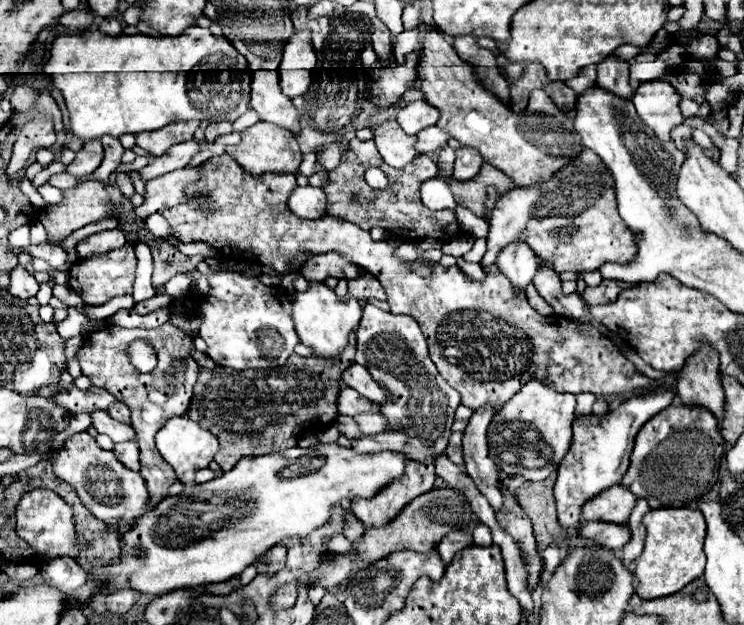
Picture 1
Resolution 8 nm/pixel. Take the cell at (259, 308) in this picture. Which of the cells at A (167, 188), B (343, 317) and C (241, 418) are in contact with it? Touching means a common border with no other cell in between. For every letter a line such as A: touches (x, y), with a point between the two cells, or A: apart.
A: apart
B: touches (292, 320)
C: touches (255, 369)

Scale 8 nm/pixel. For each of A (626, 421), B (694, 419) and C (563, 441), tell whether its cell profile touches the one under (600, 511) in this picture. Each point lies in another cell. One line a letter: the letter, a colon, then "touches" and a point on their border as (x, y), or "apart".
A: touches (595, 497)
B: touches (629, 490)
C: apart

